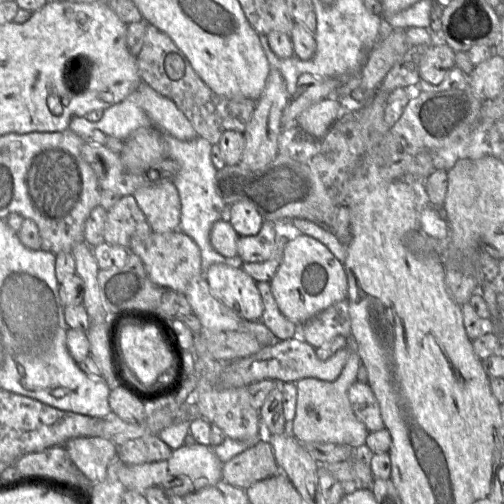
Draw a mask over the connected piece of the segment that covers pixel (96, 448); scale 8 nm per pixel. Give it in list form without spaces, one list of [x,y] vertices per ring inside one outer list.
[[[101,437],[72,438],[64,447],[72,462],[93,484],[106,478],[108,467],[117,457],[116,444]]]

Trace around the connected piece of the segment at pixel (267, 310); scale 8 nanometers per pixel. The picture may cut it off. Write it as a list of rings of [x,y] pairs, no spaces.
[[[257,282],[257,287],[263,302],[261,322],[272,331],[279,341],[298,336],[299,326],[281,313],[273,296],[270,282]]]

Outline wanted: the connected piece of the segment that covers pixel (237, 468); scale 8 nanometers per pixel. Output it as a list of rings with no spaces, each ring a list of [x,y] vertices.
[[[259,441],[222,466],[222,479],[246,490],[252,484],[280,473],[269,442]]]

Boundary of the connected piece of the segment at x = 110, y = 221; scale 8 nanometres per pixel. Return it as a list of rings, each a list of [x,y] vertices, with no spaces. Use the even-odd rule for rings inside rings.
[[[133,195],[122,196],[109,210],[104,227],[104,242],[128,248],[133,237],[147,238],[152,229]]]

